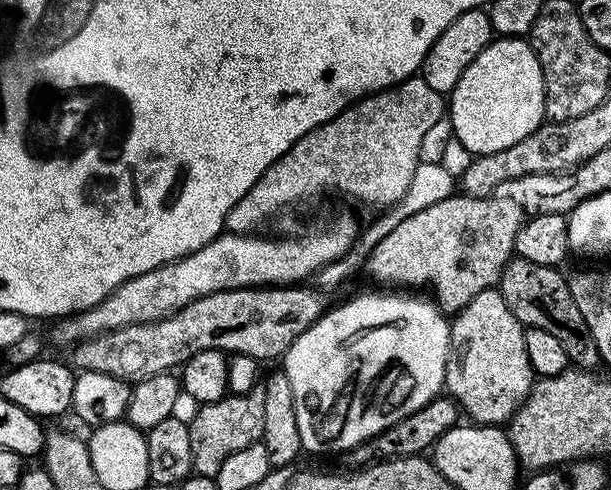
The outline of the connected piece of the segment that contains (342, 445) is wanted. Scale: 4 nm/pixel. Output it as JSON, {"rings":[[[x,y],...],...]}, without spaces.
{"rings":[[[383,292],[387,294],[359,294],[356,298],[351,298],[348,302],[343,302],[340,306],[332,305],[316,322],[293,344],[281,359],[283,370],[287,373],[287,386],[291,406],[297,412],[297,432],[301,432],[301,444],[306,453],[311,454],[339,454],[349,452],[353,447],[361,445],[375,438],[381,432],[385,432],[393,424],[405,420],[413,412],[425,408],[434,398],[440,397],[447,381],[447,371],[449,363],[453,357],[453,347],[451,344],[451,322],[448,315],[430,297],[418,298],[415,292]]]}

